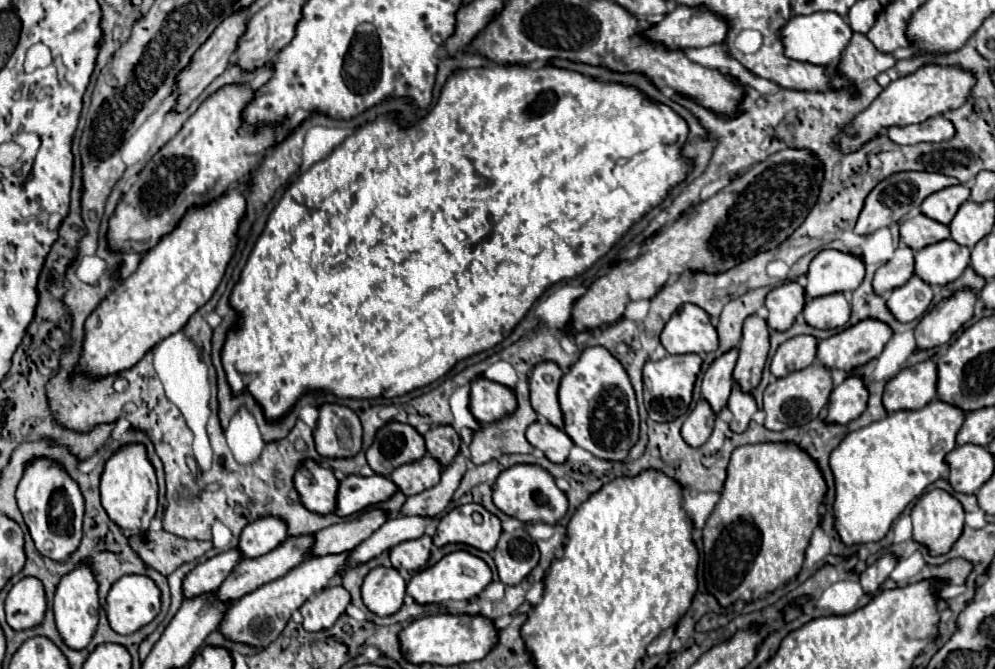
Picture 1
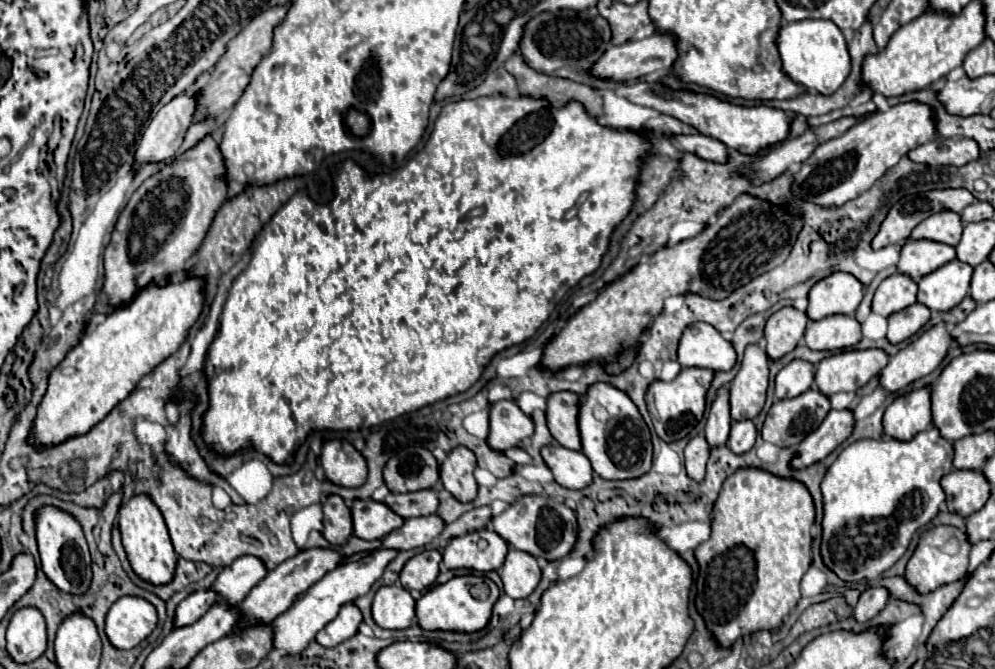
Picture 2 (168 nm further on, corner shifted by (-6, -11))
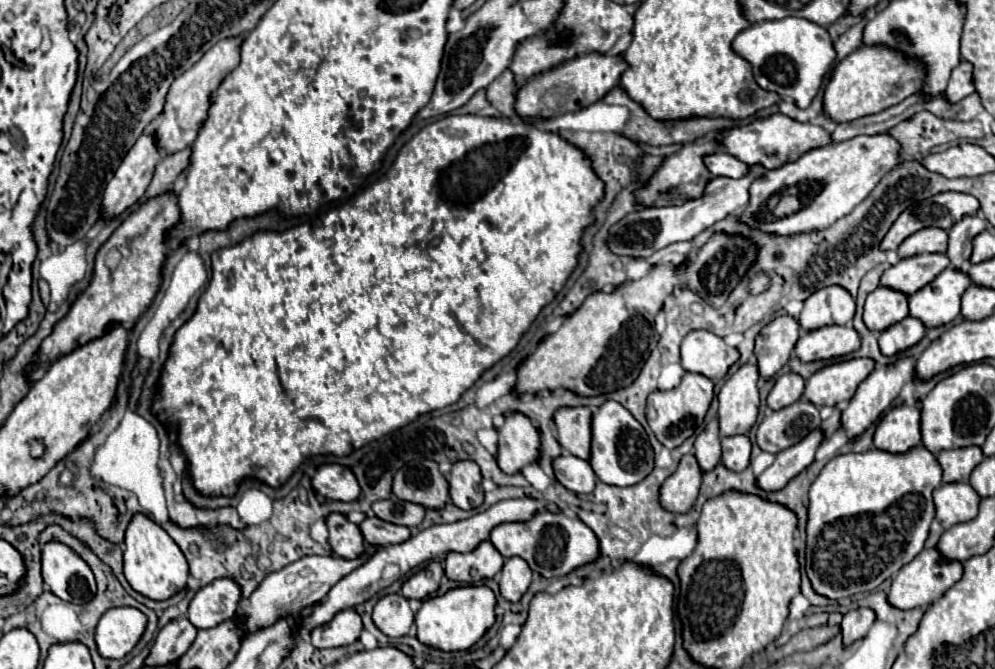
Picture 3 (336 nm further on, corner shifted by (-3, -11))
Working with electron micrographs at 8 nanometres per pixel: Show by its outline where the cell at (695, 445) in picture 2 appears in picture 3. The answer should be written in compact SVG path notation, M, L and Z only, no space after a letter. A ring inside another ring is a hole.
M684 455L676 467L676 471L666 477L660 485L658 501L666 511L686 513L692 509L698 497L702 481L702 471L698 469L698 461L694 455Z

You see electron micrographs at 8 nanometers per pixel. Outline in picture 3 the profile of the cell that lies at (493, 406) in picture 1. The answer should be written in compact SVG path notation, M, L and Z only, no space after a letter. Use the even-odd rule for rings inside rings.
M522 413L506 417L502 429L498 429L498 465L504 473L520 473L522 467L538 463L540 459L540 433L534 423Z

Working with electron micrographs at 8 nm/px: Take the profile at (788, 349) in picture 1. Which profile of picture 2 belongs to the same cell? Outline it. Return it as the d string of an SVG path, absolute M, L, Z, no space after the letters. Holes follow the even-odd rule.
M793 359L791 363L787 363L775 377L775 395L779 399L801 395L805 389L813 385L815 379L813 369L815 367L803 359Z

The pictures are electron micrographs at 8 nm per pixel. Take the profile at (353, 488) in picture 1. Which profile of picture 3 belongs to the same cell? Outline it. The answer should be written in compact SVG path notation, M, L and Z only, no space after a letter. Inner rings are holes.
M366 517L360 525L362 535L368 545L386 547L386 545L398 545L410 539L410 529L402 525L390 525L388 521L378 521L378 517Z

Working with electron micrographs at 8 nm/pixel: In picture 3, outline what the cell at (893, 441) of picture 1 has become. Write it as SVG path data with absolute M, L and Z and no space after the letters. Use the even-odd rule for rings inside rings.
M914 447L902 455L870 449L866 453L848 453L832 459L808 493L806 575L812 589L830 601L840 601L856 593L874 591L896 575L924 547L928 527L934 519L932 491L940 483L942 471L938 469L936 457L926 447Z

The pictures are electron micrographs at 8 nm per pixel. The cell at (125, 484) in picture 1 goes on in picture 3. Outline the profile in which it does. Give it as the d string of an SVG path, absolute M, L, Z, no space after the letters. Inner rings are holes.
M138 513L130 521L126 529L126 541L124 541L124 575L134 591L148 599L164 601L174 597L178 591L186 587L188 581L188 561L180 547L172 541L172 537L156 525L146 515Z

